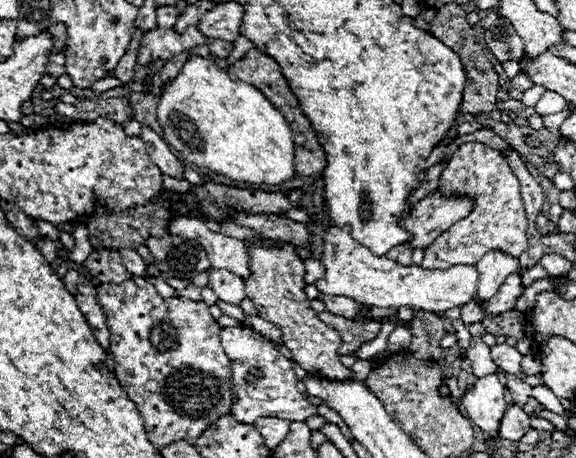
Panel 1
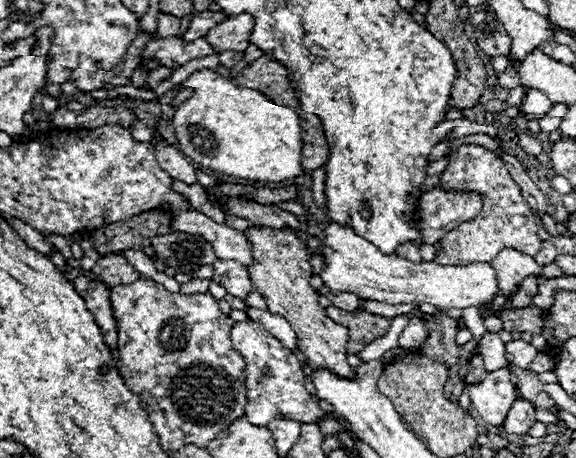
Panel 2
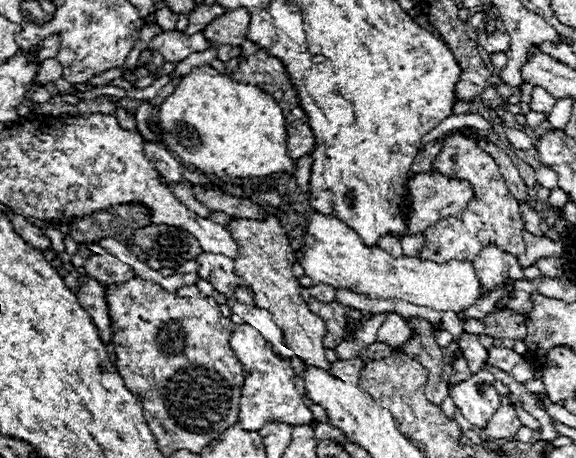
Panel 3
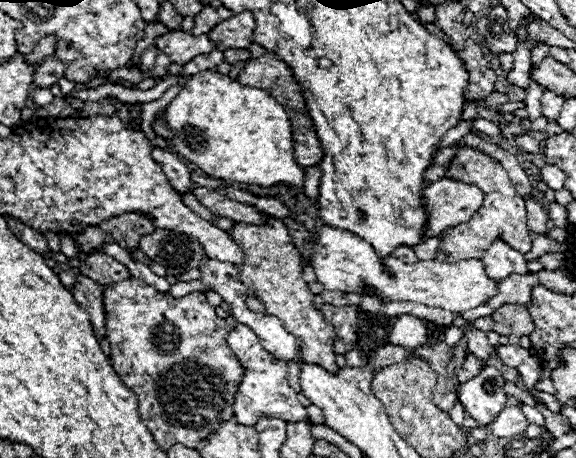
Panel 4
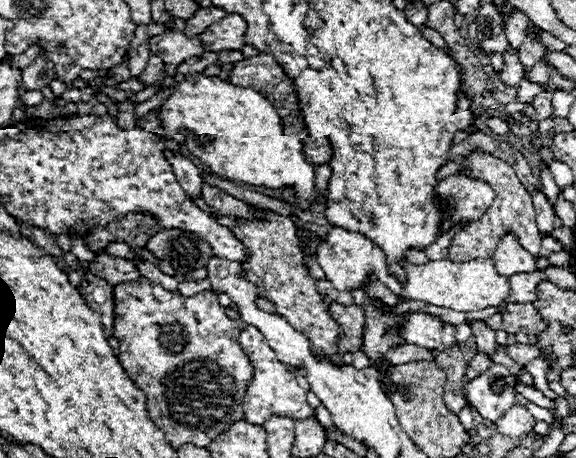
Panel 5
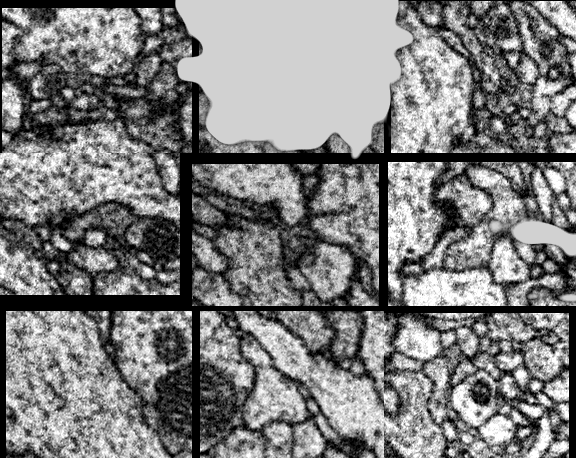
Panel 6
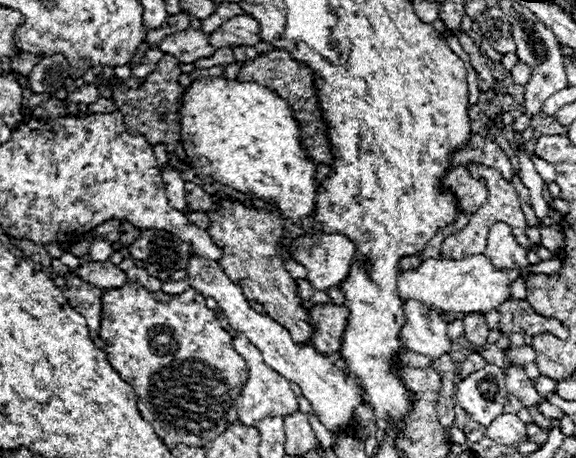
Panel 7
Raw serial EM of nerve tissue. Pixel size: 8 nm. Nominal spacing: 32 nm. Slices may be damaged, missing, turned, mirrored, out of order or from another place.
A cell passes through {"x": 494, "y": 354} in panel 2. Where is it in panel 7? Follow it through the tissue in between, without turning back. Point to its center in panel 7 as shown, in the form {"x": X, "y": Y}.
{"x": 475, "y": 329}

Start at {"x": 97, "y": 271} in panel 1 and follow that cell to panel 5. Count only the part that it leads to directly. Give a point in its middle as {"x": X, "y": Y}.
{"x": 114, "y": 270}

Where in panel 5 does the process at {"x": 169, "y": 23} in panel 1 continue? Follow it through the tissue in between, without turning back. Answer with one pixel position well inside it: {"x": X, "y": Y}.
{"x": 159, "y": 14}

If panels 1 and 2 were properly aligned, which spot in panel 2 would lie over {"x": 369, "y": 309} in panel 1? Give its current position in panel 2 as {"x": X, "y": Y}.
{"x": 379, "y": 305}

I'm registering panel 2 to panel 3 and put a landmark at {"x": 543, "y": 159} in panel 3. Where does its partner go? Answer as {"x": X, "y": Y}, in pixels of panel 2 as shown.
{"x": 554, "y": 165}

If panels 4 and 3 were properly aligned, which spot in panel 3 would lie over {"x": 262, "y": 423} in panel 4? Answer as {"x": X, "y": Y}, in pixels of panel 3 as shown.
{"x": 267, "y": 427}

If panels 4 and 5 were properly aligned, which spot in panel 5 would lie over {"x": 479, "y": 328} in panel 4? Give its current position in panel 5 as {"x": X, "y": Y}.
{"x": 488, "y": 327}

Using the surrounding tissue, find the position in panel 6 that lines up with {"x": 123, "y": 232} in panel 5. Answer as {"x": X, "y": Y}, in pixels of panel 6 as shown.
{"x": 101, "y": 222}

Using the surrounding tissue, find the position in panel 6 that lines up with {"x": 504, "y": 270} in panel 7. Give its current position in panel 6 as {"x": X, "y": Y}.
{"x": 505, "y": 282}

